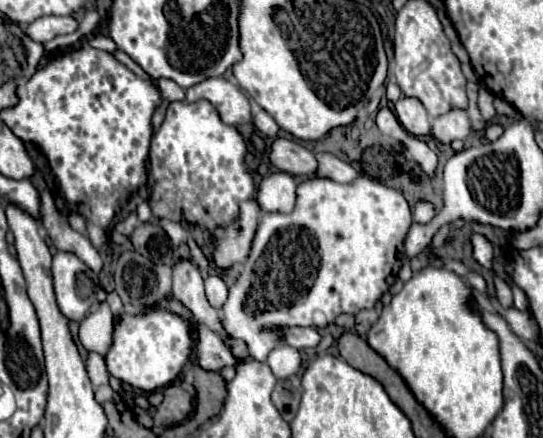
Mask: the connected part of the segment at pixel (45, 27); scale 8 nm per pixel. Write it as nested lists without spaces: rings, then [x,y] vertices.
[[[40,17],[34,23],[30,23],[24,29],[24,33],[36,43],[46,43],[56,35],[76,31],[76,27],[78,27],[78,21],[74,17]]]

